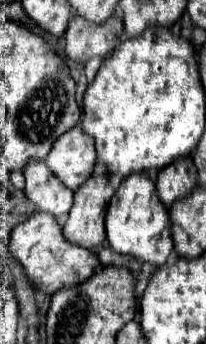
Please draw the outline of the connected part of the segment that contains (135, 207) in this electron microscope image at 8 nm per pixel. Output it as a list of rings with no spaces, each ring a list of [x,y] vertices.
[[[127,176],[127,180],[121,180],[117,192],[113,194],[107,218],[105,218],[105,230],[107,240],[115,252],[131,254],[143,262],[161,266],[167,262],[173,240],[171,240],[171,220],[169,210],[159,204],[159,196],[155,196],[155,182],[151,176]]]

